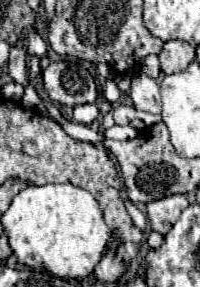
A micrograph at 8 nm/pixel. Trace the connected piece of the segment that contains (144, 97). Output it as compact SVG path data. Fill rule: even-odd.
M136 73L132 77L130 99L138 111L160 113L160 87L152 77L144 73Z

